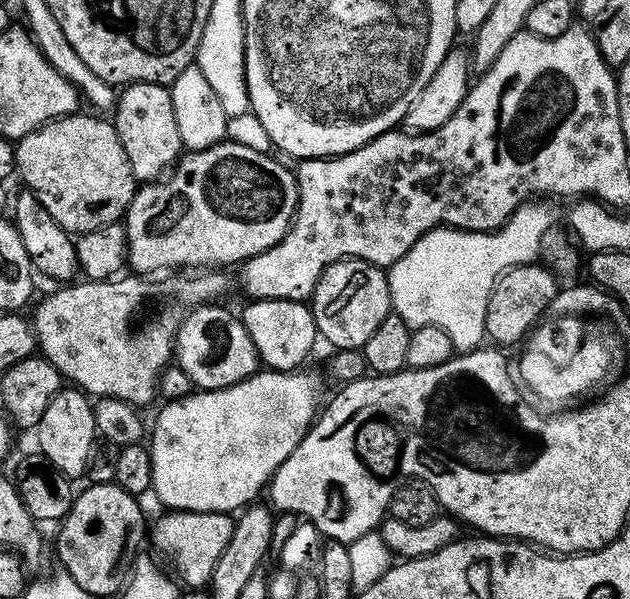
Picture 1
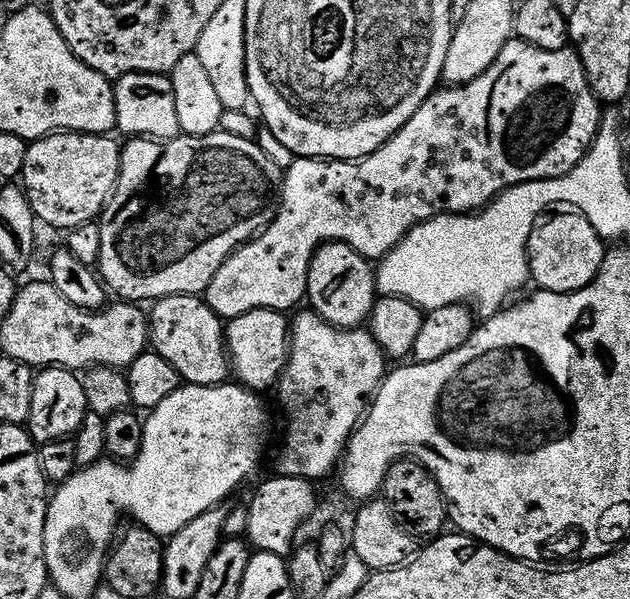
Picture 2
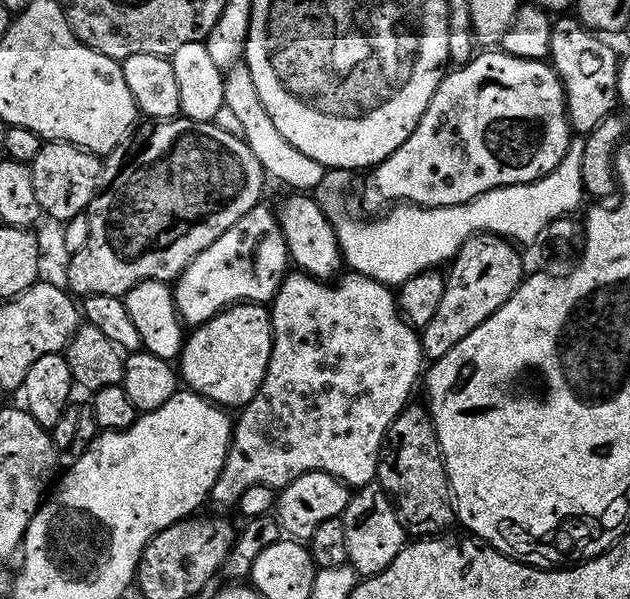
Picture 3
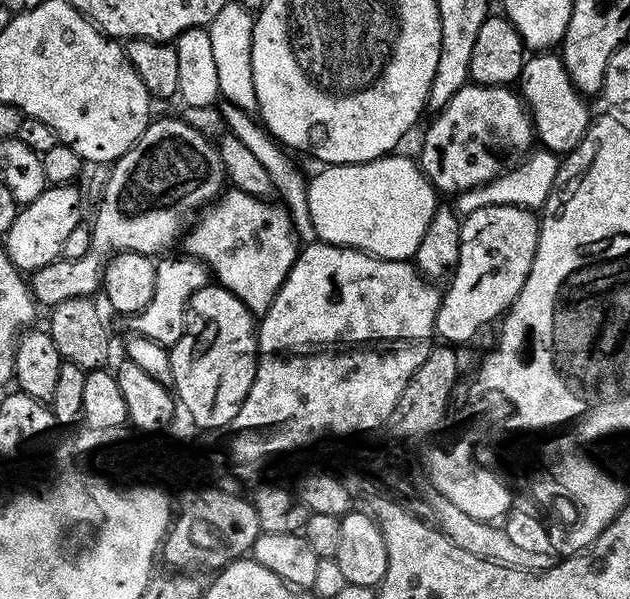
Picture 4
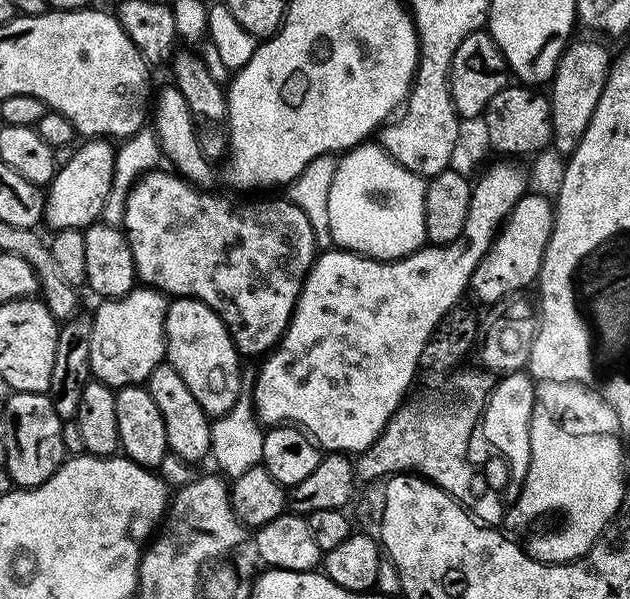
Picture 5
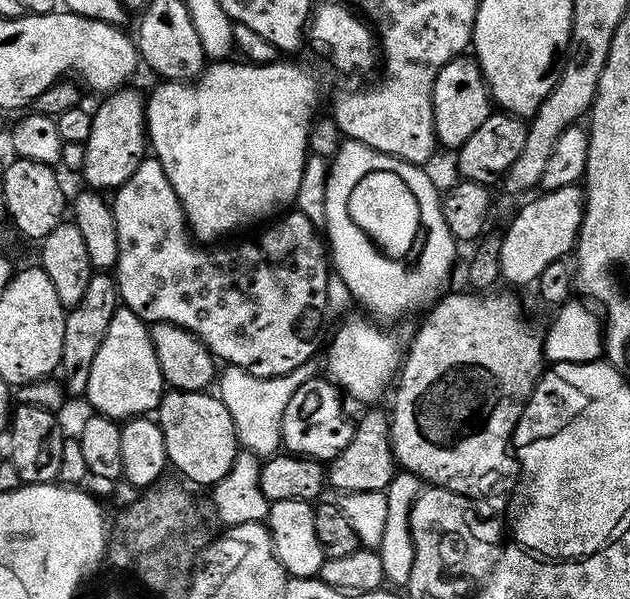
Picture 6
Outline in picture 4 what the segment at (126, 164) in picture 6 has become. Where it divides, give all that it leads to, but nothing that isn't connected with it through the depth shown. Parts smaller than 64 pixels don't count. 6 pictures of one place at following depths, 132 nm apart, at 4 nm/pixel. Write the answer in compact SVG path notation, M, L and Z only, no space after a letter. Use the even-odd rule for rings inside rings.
M58 184L45 187L34 202L23 205L17 211L10 230L3 237L2 246L8 251L12 265L19 268L21 273L30 274L47 264L53 264L61 259L64 243L70 230L82 222L79 204L82 204L82 192L72 184Z

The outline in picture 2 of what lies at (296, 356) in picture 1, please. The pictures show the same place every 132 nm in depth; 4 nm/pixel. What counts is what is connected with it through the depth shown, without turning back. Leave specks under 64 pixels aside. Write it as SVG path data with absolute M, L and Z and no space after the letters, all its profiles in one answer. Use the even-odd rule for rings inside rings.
M255 308L246 310L246 314L231 317L224 329L231 375L245 388L250 388L257 394L264 394L267 388L269 391L288 360L289 335L289 317L284 312L275 312L272 308Z

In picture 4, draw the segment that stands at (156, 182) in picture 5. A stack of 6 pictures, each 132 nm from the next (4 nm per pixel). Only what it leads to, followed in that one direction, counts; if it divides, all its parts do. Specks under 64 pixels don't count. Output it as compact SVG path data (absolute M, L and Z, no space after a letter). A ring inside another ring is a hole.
M229 187L195 217L194 223L182 236L183 251L191 259L200 261L214 277L215 283L230 290L253 314L262 314L268 309L274 294L278 294L282 282L286 282L286 274L290 274L302 247L288 209L283 203L272 202L263 196L251 196Z

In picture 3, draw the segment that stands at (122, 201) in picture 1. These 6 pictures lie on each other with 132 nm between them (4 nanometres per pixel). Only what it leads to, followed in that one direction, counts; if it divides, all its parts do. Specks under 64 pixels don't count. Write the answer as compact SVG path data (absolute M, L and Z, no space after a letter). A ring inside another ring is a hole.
M61 140L41 143L30 167L34 178L34 195L38 197L40 211L45 217L49 216L57 222L69 220L85 211L100 186L101 157L76 144L67 144Z

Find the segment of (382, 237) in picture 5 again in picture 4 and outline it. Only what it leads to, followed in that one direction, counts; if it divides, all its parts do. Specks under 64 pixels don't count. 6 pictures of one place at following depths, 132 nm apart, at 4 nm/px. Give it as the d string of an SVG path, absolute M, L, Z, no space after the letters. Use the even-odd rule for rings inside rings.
M396 155L380 156L377 160L367 160L364 164L329 164L321 167L321 172L307 181L310 218L321 241L327 244L340 244L343 248L359 248L362 252L368 252L371 256L381 256L384 260L411 261L415 257L418 244L437 210L438 200L436 199L438 199L438 193L433 188L432 183L425 178L424 173L420 170L419 163L415 159L407 160L404 156Z

